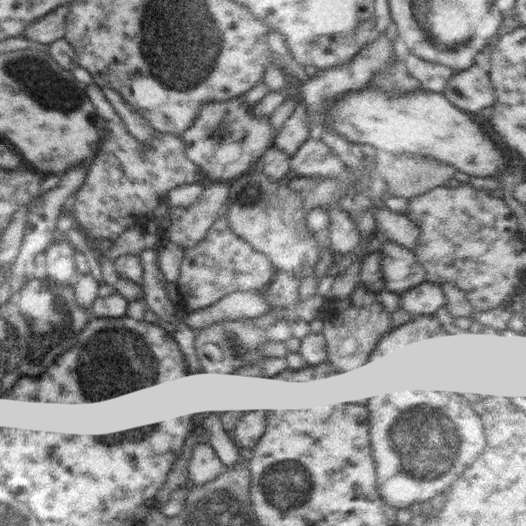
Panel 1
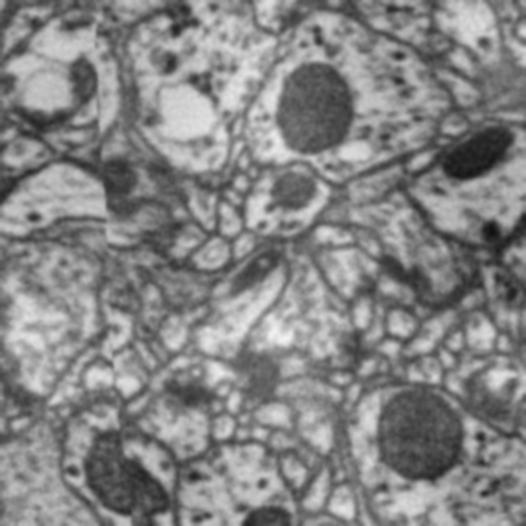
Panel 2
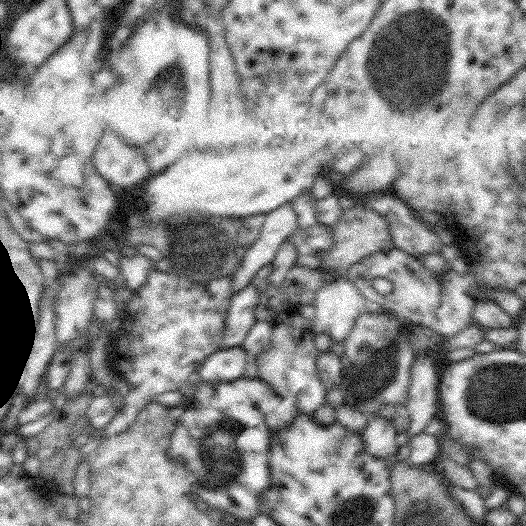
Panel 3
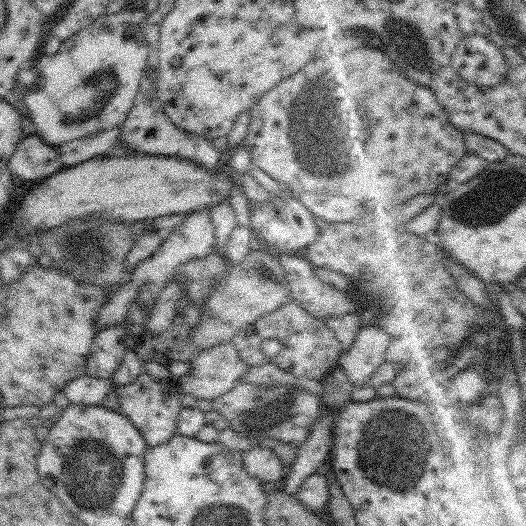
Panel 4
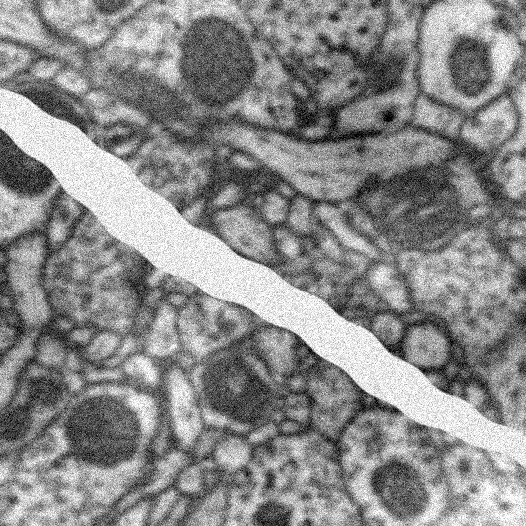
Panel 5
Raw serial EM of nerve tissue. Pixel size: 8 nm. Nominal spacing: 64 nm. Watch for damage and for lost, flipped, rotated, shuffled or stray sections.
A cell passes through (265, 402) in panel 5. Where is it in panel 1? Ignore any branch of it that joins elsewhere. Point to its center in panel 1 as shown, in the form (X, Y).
(222, 348)

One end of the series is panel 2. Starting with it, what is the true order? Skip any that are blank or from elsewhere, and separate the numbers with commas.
2, 1, 4, 3, 5

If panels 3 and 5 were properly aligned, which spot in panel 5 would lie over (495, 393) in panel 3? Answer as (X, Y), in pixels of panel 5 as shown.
(109, 431)

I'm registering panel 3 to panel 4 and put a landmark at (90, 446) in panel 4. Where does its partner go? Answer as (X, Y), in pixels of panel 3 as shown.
(224, 424)

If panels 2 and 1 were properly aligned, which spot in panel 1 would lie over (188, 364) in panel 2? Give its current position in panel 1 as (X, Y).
(335, 275)

